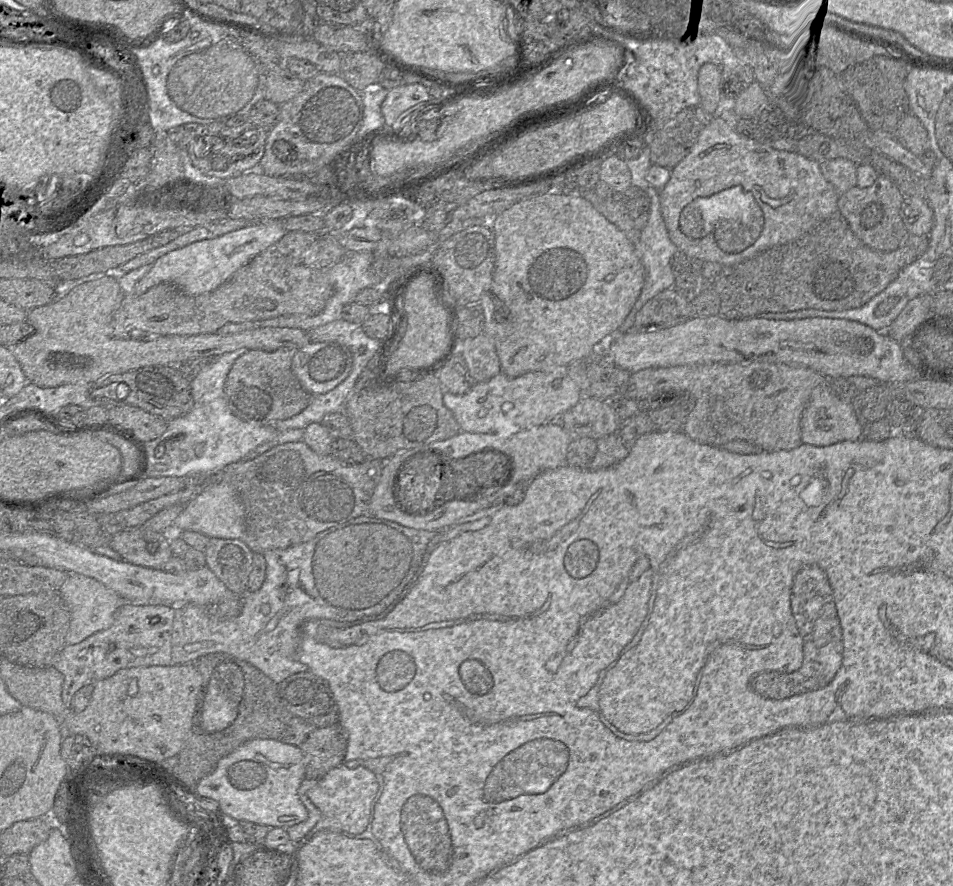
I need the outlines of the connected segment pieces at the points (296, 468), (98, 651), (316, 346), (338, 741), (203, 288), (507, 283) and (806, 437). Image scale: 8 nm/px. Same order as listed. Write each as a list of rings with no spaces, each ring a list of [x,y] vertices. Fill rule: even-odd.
[[[304,441],[277,445],[252,460],[228,464],[208,483],[230,483],[238,491],[245,509],[245,530],[241,537],[254,553],[285,549],[310,541],[319,533],[368,514],[368,505],[383,468],[380,459],[368,458],[358,465],[348,465],[331,455],[314,452]]]
[[[126,602],[116,610],[114,622],[108,629],[98,631],[78,644],[66,645],[54,658],[53,663],[53,666],[64,676],[62,686],[62,701],[64,705],[70,709],[72,698],[80,688],[88,684],[96,684],[121,669],[170,665],[174,616],[175,607],[172,605],[139,605]]]
[[[309,342],[295,353],[291,368],[312,395],[327,393],[344,381],[352,370],[349,349],[336,342]]]
[[[339,723],[313,728],[299,747],[304,754],[305,778],[320,779],[343,761],[347,735]]]
[[[261,220],[222,236],[194,242],[158,258],[152,269],[135,285],[134,294],[141,295],[160,283],[172,283],[189,295],[199,295],[218,288],[239,268],[278,242],[287,233],[283,220]]]
[[[548,192],[514,204],[495,218],[492,218],[489,224],[495,239],[495,269],[491,284],[481,295],[479,303],[484,312],[483,332],[495,344],[501,364],[501,373],[514,378],[533,371],[565,370],[571,362],[592,354],[599,347],[604,347],[609,338],[619,332],[622,323],[641,293],[645,271],[634,241],[608,221],[589,201],[575,193]]]
[[[829,384],[816,387],[804,409],[801,419],[801,440],[813,446],[829,446],[842,441],[863,438],[864,425],[858,420],[851,402],[837,397]]]

